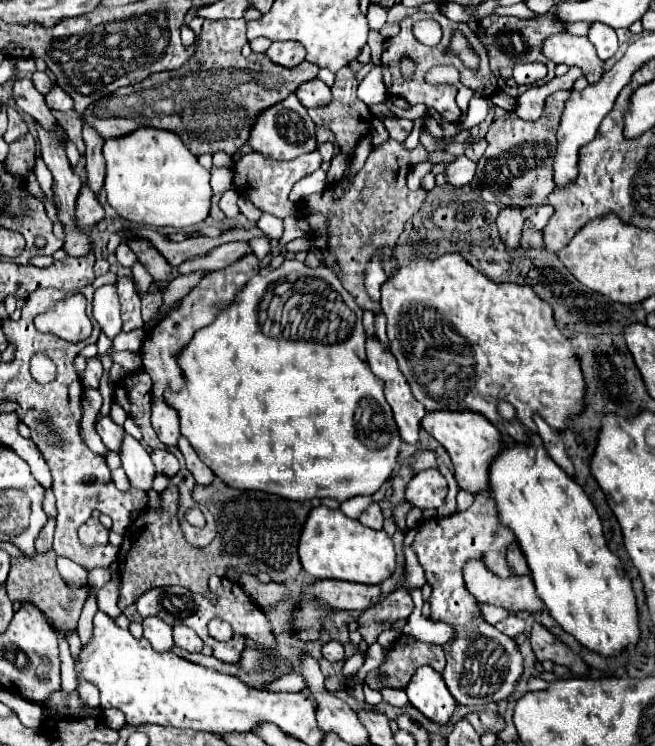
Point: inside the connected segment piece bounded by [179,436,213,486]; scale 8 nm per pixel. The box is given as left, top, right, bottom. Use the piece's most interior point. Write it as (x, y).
(204, 476)

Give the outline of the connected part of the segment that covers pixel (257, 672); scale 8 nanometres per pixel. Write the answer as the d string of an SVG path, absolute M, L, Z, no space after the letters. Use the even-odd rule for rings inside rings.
M247 644L241 652L241 658L233 664L225 664L221 660L217 660L215 656L203 656L203 654L191 654L191 652L185 652L181 648L171 648L173 654L181 656L181 658L187 658L191 662L197 662L201 666L209 666L213 670L219 670L219 672L225 672L225 674L233 674L233 676L239 676L241 682L245 684L251 684L253 688L265 688L269 682L285 676L285 674L291 674L293 672L293 666L289 660L283 660L283 658L277 658L273 654L273 650L267 650L267 648L257 648L257 644Z

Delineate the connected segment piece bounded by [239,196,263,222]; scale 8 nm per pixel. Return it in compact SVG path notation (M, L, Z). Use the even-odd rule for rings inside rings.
M243 196L239 198L239 210L241 210L241 214L245 214L253 222L257 222L261 218L261 214L263 214L259 208L255 208L253 204L249 204L249 200L245 200Z

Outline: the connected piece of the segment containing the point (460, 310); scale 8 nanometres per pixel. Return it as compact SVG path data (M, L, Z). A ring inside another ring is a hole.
M445 254L435 260L413 258L383 284L381 308L387 316L387 336L399 370L427 412L479 412L493 424L497 422L499 430L513 442L521 444L527 444L529 432L535 430L535 412L557 432L567 428L567 418L583 412L585 380L577 354L571 342L559 332L549 304L529 286L495 284L471 268L459 254ZM501 400L515 408L515 422L507 422L499 416L497 404Z

